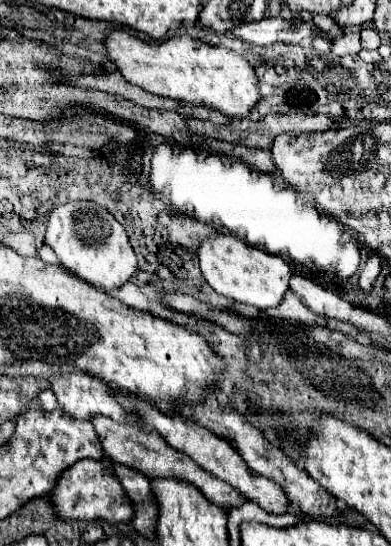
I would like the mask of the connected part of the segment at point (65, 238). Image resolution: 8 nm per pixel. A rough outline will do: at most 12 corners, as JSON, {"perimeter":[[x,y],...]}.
{"perimeter":[[91,201],[55,207],[45,245],[119,289],[137,271],[123,225]]}

